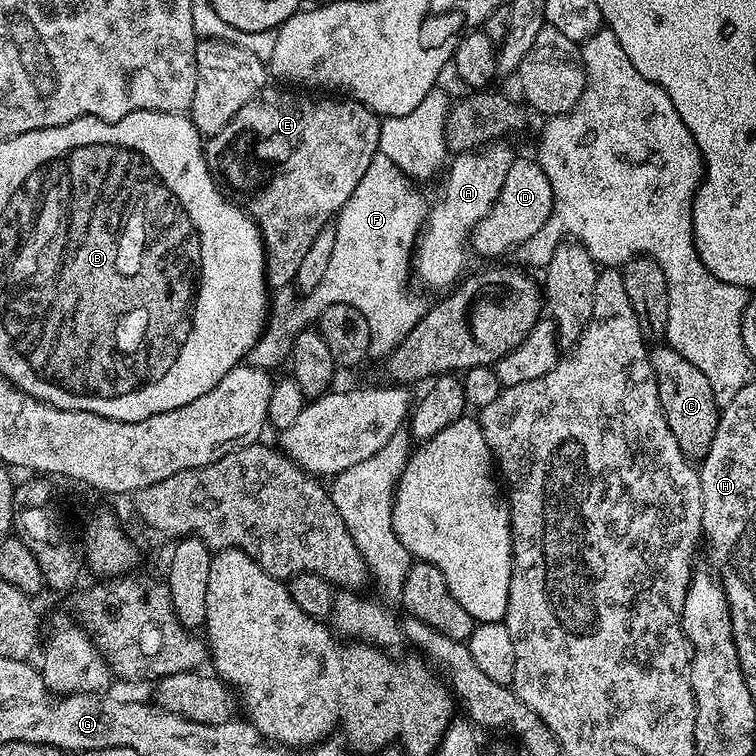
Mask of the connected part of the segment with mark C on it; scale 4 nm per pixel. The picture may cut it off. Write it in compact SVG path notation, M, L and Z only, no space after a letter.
M661 346L653 347L652 369L658 382L658 394L662 402L662 410L666 414L666 422L682 454L693 462L703 461L705 454L710 450L710 444L714 442L714 434L718 430L721 409L714 398L714 390L710 390L710 382L706 382L706 374L694 366L694 362L686 362L682 354L678 354L672 348Z

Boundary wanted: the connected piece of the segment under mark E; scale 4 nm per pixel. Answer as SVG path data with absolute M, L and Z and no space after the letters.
M265 86L250 102L246 102L246 106L242 106L242 110L238 110L238 114L234 114L234 118L222 130L218 130L218 134L207 137L204 144L204 157L208 159L208 167L225 185L229 184L234 191L237 192L239 203L245 212L252 217L252 221L256 223L256 227L260 230L260 237L264 239L264 267L266 269L266 283L269 289L284 288L287 284L291 285L295 281L298 274L298 266L302 266L302 258L306 258L306 250L310 250L314 238L318 238L318 234L326 227L329 227L330 221L343 208L346 201L350 198L350 194L354 194L354 186L358 186L358 182L362 182L362 174L366 174L366 170L370 167L370 162L374 159L377 152L380 151L379 146L379 130L381 117L366 107L359 104L357 100L351 98L340 98L344 100L315 100L312 96L299 96L299 91L288 90L292 92L283 92L280 88L272 88L273 86Z

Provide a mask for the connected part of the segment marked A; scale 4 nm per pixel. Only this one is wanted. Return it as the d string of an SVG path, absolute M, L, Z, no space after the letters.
M493 142L484 145L475 154L460 154L452 165L447 165L448 177L440 188L436 205L426 212L426 223L418 233L414 249L414 276L424 284L455 285L465 275L464 263L469 253L466 249L476 224L496 205L502 182L510 174L510 166L518 158L518 152L508 142Z

